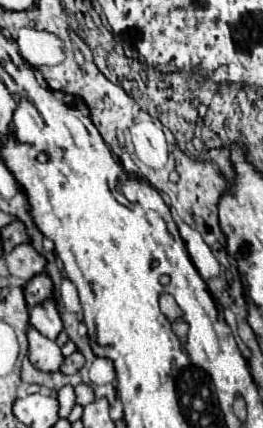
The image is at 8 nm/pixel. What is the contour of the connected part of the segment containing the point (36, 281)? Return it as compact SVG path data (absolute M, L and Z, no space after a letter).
M46 274L34 276L30 282L26 282L24 286L24 296L28 302L28 308L34 308L36 304L42 304L48 298L54 298L52 292L52 280Z

